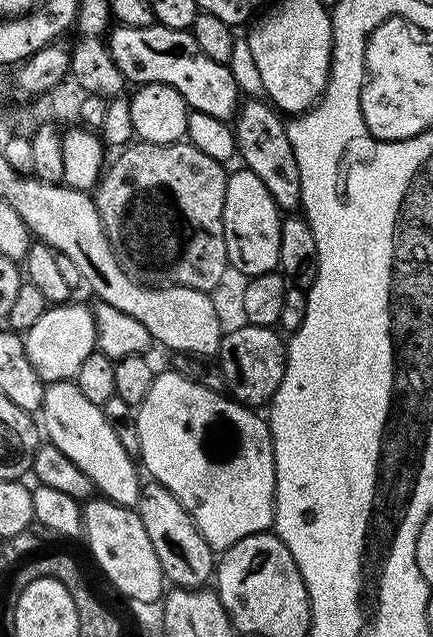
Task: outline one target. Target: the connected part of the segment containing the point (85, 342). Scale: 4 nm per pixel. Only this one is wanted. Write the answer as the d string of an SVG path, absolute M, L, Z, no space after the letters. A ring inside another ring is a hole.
M87 303L55 304L46 307L43 318L23 334L27 358L46 385L57 384L60 380L72 381L79 374L79 366L97 347L97 327L93 309Z

